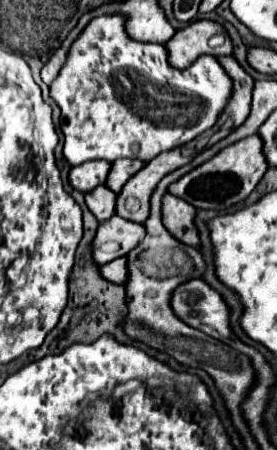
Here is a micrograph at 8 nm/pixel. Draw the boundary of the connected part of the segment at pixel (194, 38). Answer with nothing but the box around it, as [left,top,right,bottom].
[165,20,233,70]

